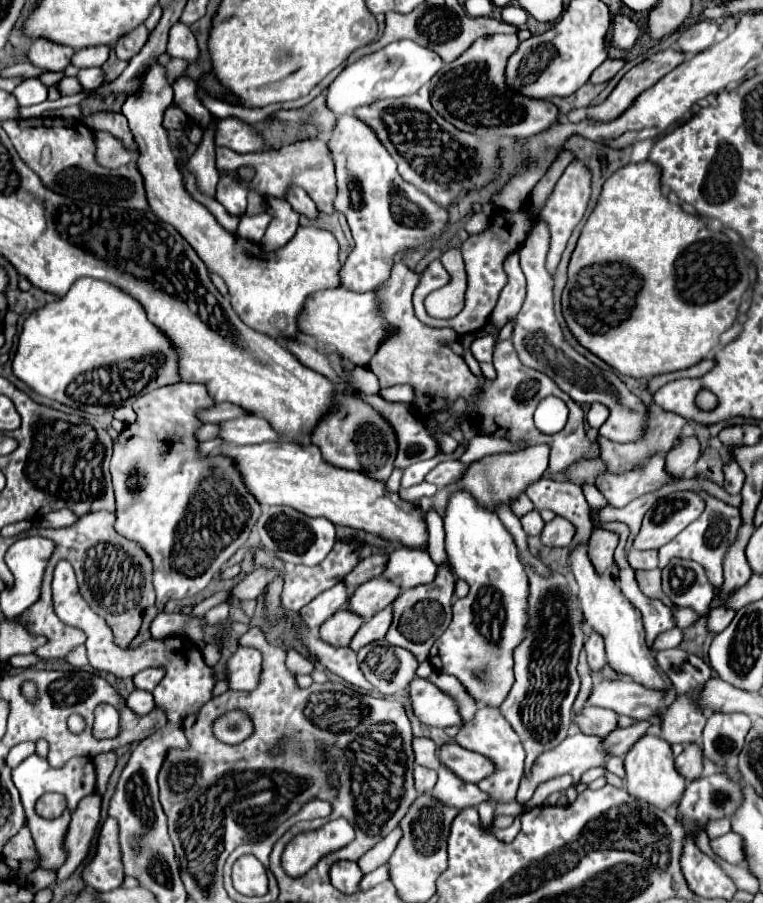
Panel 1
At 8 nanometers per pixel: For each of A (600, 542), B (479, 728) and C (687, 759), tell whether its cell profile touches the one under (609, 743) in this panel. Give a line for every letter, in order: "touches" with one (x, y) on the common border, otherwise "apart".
A: apart
B: apart
C: apart

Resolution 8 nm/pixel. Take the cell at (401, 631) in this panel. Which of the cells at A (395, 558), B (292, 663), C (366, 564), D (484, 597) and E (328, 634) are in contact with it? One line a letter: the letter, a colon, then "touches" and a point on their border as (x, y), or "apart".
A: touches (422, 584)
B: apart
C: apart
D: touches (445, 629)
E: apart

